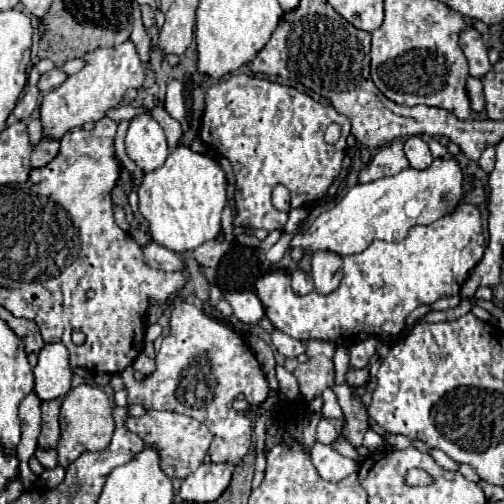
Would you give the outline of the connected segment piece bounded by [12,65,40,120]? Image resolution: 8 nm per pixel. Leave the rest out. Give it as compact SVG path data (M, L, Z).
M33 65L28 71L28 85L23 97L16 104L13 115L19 120L23 120L26 117L30 117L34 109L38 107L38 95L37 83L40 74L37 70L37 66Z

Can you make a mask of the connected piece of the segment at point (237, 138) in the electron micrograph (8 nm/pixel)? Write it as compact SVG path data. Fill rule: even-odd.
M233 75L205 93L205 111L203 111L203 129L201 141L211 147L217 155L229 159L235 173L235 219L237 227L257 227L257 229L283 229L287 223L287 213L277 211L271 203L271 191L275 185L283 183L291 191L291 209L315 203L325 197L329 185L341 171L341 153L345 157L345 139L351 131L351 123L339 115L331 105L321 105L313 101L309 95L273 83L269 79L249 77L249 75ZM331 123L341 125L341 139L335 145L327 145L323 141L323 133Z

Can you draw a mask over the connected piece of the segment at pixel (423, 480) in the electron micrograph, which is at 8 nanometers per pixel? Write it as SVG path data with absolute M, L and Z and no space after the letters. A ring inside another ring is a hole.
M411 469L407 473L405 481L407 481L407 485L429 485L431 477L425 471L421 471L421 469Z

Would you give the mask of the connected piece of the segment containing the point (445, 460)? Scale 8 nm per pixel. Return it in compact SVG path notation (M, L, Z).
M431 449L431 457L433 457L443 469L447 469L447 471L457 471L457 469L459 469L459 465L457 465L451 457L447 457L441 449Z

